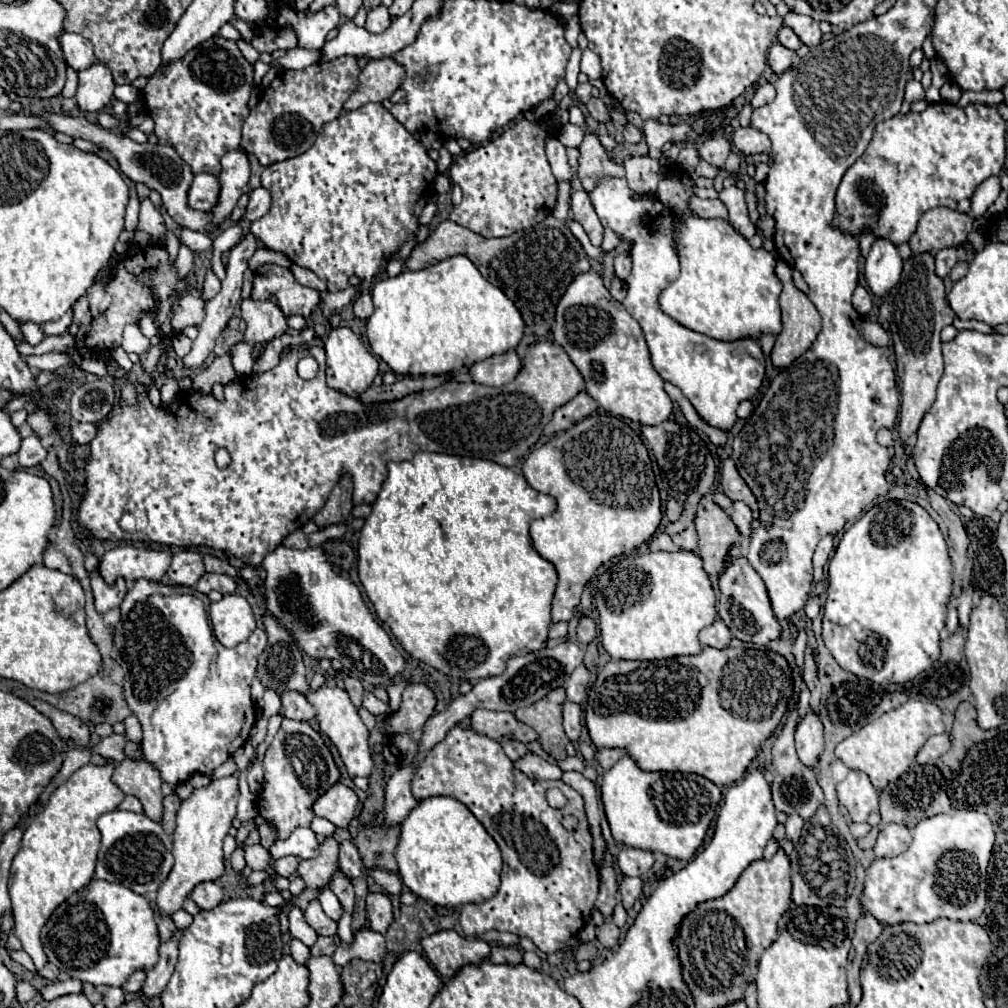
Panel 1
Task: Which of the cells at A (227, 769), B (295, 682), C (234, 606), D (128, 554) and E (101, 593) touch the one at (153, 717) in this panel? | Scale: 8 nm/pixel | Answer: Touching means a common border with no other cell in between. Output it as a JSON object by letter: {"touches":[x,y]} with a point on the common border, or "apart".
{"A":{"touches":[220,765]},"B":{"touches":[262,652]},"C":{"touches":[212,630]},"D":{"touches":[147,580]},"E":{"touches":[125,594]}}

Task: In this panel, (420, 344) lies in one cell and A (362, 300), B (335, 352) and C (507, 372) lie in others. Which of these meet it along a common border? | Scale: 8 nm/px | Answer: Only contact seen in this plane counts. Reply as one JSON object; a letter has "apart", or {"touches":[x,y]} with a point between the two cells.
{"A":{"touches":[372,303]},"B":{"touches":[370,349]},"C":{"touches":[492,356]}}

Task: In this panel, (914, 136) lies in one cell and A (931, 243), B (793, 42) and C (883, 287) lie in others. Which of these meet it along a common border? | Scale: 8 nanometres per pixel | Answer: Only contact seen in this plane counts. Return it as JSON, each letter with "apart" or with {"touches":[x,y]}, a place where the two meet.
{"A":{"touches":[924,212]},"B":"apart","C":{"touches":[888,240]}}

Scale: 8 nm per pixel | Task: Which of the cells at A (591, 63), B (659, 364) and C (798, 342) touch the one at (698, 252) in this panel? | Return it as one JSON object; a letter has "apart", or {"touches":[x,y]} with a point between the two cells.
{"A":"apart","B":{"touches":[674,280]},"C":{"touches":[779,297]}}

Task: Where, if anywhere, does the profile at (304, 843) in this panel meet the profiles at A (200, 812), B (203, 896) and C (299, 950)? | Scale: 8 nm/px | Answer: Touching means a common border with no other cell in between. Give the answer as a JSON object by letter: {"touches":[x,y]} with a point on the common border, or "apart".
{"A":"apart","B":"apart","C":"apart"}

